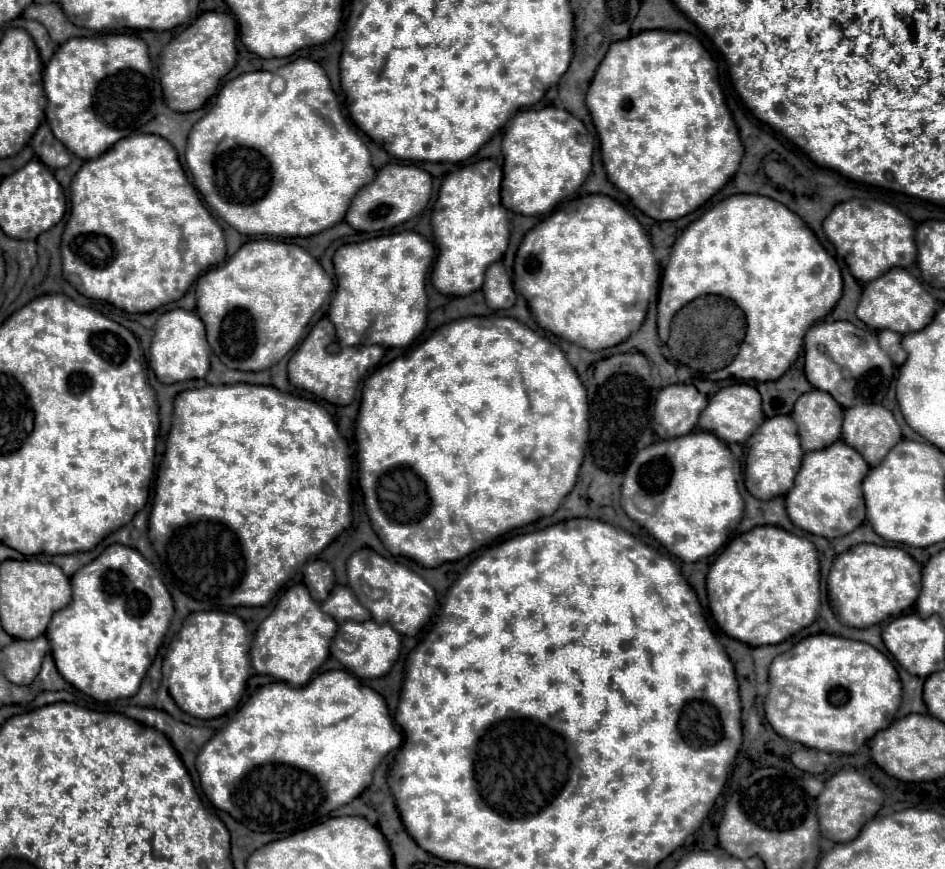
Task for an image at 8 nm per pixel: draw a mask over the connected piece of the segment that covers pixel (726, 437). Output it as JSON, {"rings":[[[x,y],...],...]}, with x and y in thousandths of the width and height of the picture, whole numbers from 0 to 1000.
{"rings":[[[777,442],[777,444],[768,444],[768,446],[760,449],[751,458],[749,467],[741,476],[739,488],[741,488],[743,495],[758,499],[766,509],[783,509],[783,511],[787,511],[806,486],[808,486],[808,474],[806,474],[804,451],[794,442]]]}

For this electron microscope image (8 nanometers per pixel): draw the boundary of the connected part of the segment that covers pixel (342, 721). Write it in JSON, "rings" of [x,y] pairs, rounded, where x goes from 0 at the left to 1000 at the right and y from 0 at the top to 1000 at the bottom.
{"rings":[[[351,771],[351,773],[341,773],[337,776],[330,785],[326,785],[324,789],[320,792],[307,792],[305,787],[301,785],[288,785],[288,787],[281,787],[277,789],[252,819],[250,824],[246,826],[246,831],[241,835],[237,835],[231,845],[226,845],[212,863],[210,868],[210,877],[207,877],[207,886],[212,891],[212,902],[214,902],[214,909],[218,914],[218,918],[224,923],[224,928],[229,928],[231,932],[237,932],[241,934],[248,944],[256,946],[260,953],[269,955],[269,957],[294,957],[294,960],[309,960],[309,957],[315,957],[315,955],[324,955],[328,951],[334,951],[339,948],[337,944],[345,944],[345,939],[372,923],[375,918],[379,918],[394,900],[394,893],[396,893],[396,886],[398,881],[404,877],[404,872],[421,861],[425,856],[425,847],[423,842],[419,842],[417,833],[415,833],[415,826],[413,826],[413,819],[408,815],[408,806],[394,792],[385,789],[375,776],[366,773],[366,771]]]}

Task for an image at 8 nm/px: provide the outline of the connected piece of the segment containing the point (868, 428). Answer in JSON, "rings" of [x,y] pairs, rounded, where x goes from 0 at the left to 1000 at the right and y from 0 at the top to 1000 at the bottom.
{"rings":[[[914,465],[893,474],[891,506],[921,536],[929,536],[940,518],[954,506],[954,499],[942,472],[933,465]]]}

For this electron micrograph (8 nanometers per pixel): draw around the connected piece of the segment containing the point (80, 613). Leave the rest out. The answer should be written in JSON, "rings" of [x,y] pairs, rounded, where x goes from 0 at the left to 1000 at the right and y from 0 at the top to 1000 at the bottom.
{"rings":[[[119,626],[76,663],[76,695],[61,702],[51,718],[49,732],[55,741],[59,769],[78,792],[106,808],[138,803],[146,796],[148,785],[174,736],[182,707],[180,681],[171,672],[165,654],[146,633],[131,626]]]}

